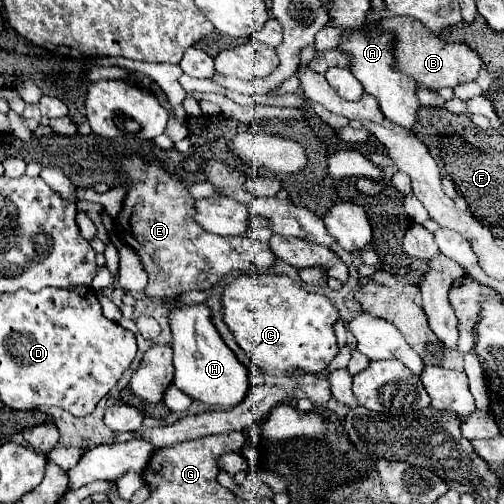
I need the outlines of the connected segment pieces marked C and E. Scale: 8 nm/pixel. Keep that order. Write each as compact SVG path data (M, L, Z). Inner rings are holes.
M257 274L235 278L223 292L223 310L225 324L235 340L265 374L275 378L289 374L293 368L319 374L339 352L333 332L339 312L329 298L307 292L289 276Z
M133 154L123 160L123 172L129 176L131 184L127 184L129 192L123 200L123 208L117 216L117 234L119 238L129 244L141 258L145 272L149 274L149 284L145 288L147 296L159 296L159 298L173 298L179 294L185 294L189 290L209 290L213 288L225 274L233 270L241 271L266 271L269 272L275 264L275 254L267 244L261 244L255 238L245 236L215 236L207 230L203 230L193 220L193 198L187 192L187 188L177 182L171 174L167 174L161 164L145 164L141 156Z

